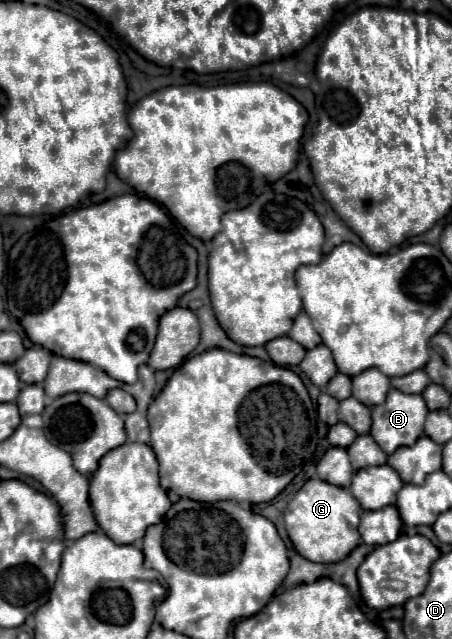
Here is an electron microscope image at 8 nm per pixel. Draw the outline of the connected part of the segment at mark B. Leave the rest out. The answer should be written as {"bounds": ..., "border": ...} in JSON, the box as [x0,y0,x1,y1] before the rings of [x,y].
{"bounds":[372,390,428,454],"border":[[[390,390],[384,404],[372,408],[372,438],[378,442],[378,446],[392,454],[398,446],[412,446],[422,434],[424,434],[424,418],[428,414],[428,408],[424,404],[424,398],[420,394],[404,394],[400,390]]]}

